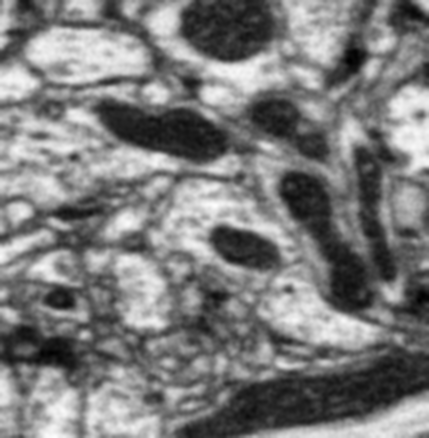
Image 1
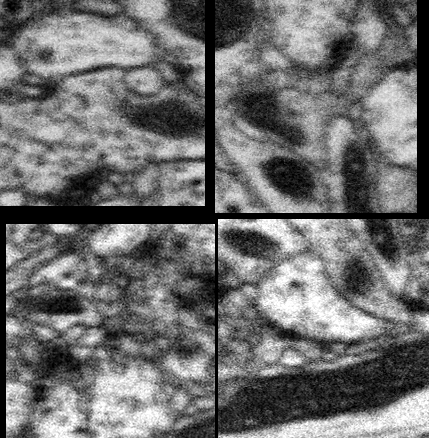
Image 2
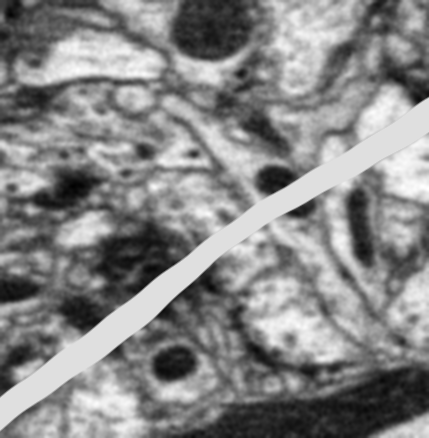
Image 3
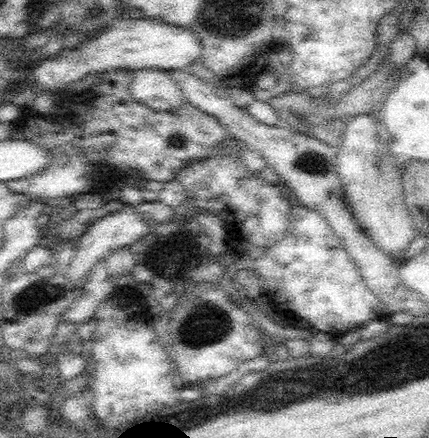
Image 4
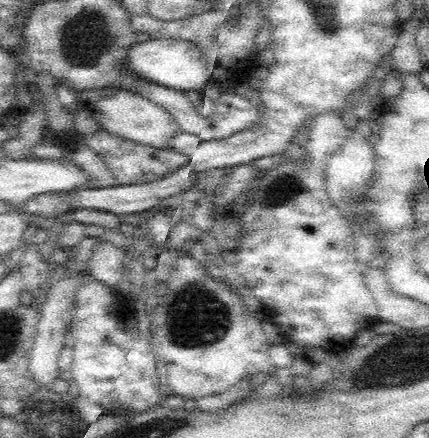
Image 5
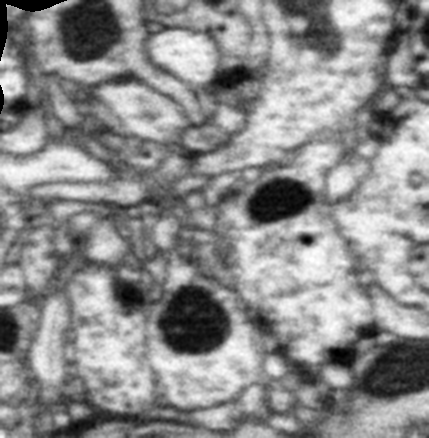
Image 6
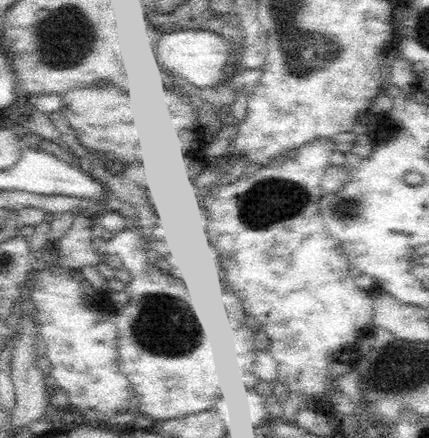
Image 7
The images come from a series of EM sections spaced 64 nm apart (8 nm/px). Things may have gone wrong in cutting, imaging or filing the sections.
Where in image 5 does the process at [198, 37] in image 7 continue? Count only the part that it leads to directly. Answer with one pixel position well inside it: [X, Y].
[173, 63]

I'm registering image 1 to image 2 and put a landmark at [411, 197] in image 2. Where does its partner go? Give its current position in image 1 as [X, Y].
[423, 212]

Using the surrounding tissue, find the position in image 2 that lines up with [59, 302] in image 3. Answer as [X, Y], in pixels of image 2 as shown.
[92, 315]

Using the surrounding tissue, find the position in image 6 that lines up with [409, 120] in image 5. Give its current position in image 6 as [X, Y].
[406, 129]

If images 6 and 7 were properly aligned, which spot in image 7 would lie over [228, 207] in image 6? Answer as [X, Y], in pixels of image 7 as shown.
[226, 208]

